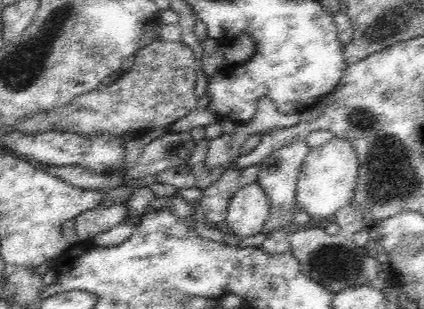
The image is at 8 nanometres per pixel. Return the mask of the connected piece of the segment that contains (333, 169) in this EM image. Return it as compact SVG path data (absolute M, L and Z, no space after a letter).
M335 137L322 146L310 148L304 157L297 180L297 211L307 212L312 220L329 217L345 208L352 199L358 176L358 157L353 144L344 137Z

